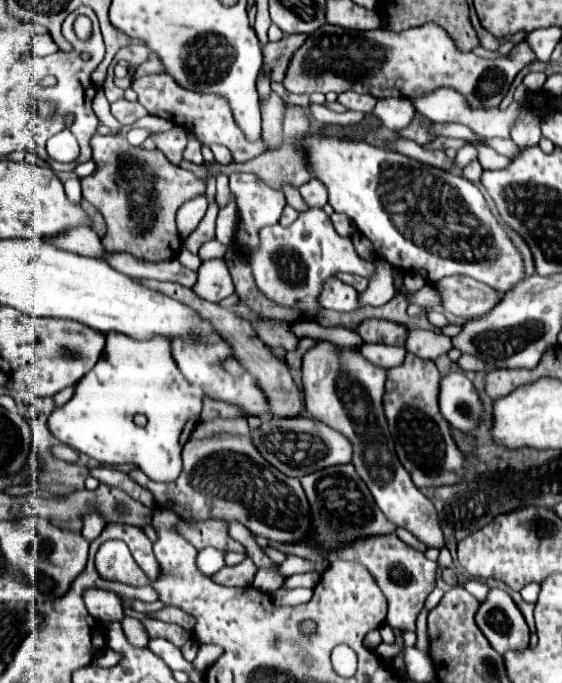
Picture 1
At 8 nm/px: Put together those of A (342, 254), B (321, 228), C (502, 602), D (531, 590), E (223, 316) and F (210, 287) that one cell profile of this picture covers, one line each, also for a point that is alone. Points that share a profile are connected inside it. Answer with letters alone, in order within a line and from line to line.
A B
C
D
E
F

